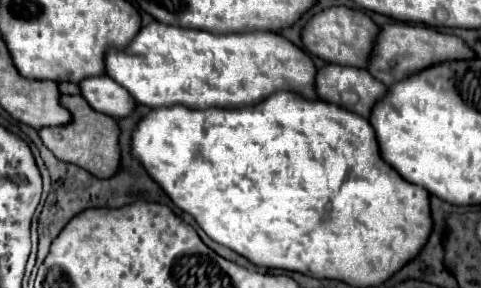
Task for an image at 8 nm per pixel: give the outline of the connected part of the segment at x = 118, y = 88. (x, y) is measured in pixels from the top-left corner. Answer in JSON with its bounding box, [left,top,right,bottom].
[80,75,136,119]

